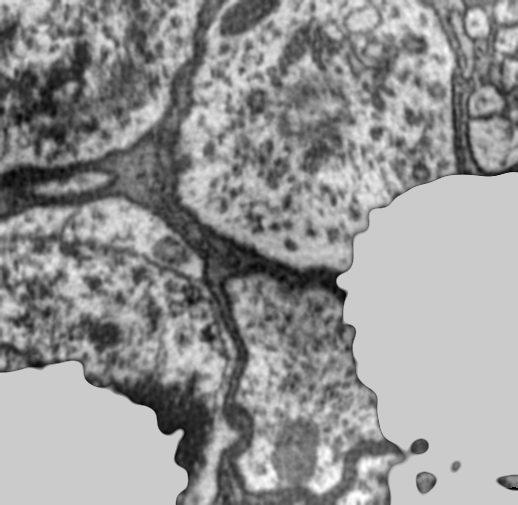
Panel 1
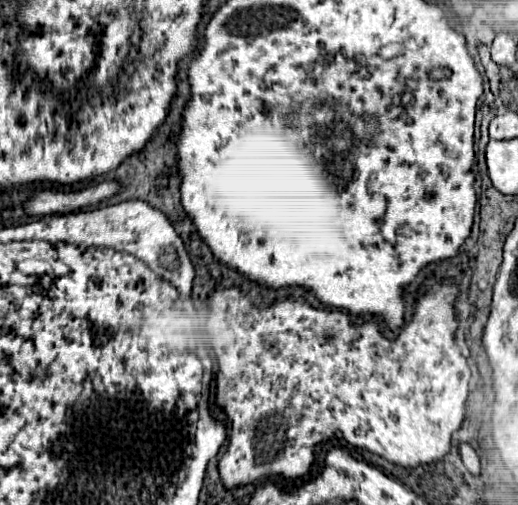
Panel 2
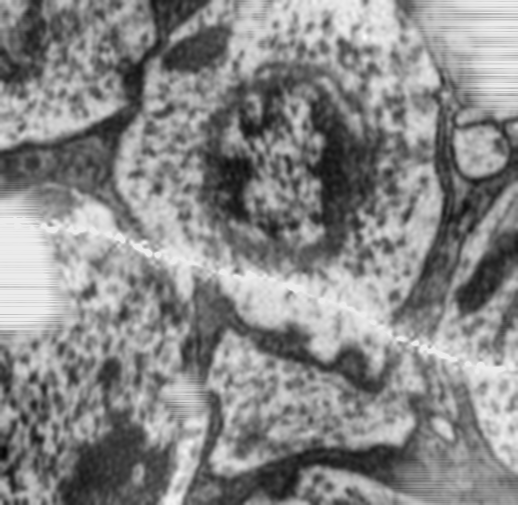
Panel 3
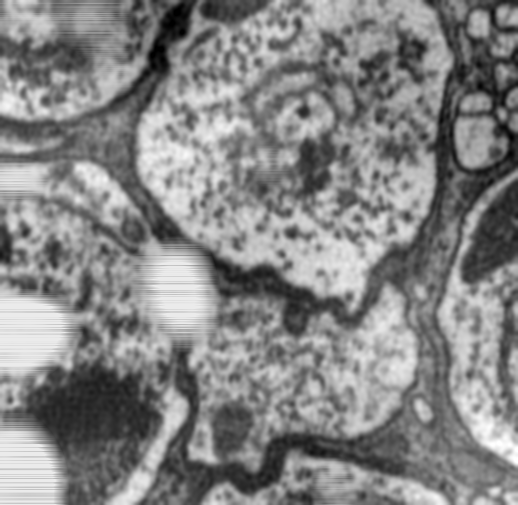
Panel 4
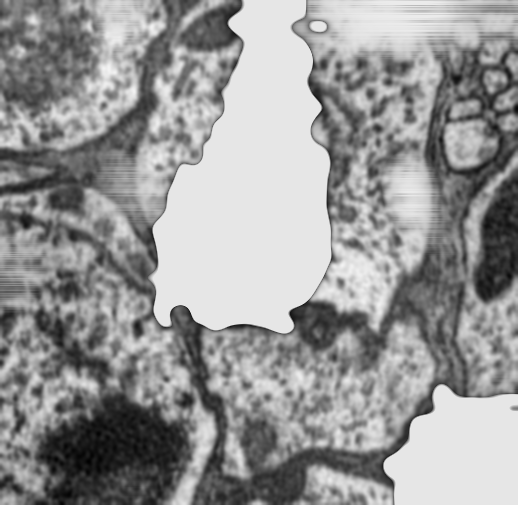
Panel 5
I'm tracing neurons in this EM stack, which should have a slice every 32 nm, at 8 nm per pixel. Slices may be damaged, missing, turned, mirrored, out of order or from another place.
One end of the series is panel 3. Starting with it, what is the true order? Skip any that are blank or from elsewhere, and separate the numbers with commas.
3, 5, 4, 2, 1

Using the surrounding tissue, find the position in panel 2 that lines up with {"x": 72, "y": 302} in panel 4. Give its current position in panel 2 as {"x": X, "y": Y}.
{"x": 110, "y": 329}

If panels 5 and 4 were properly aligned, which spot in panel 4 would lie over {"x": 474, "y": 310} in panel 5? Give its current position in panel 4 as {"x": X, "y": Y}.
{"x": 454, "y": 290}

